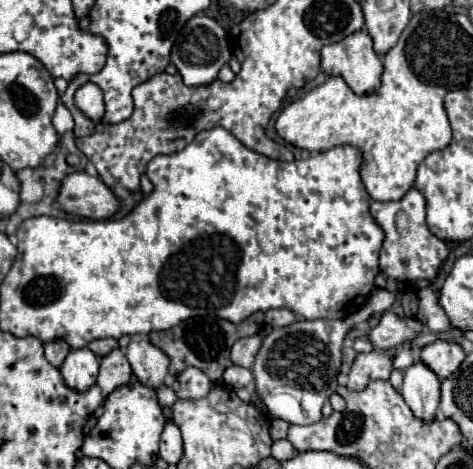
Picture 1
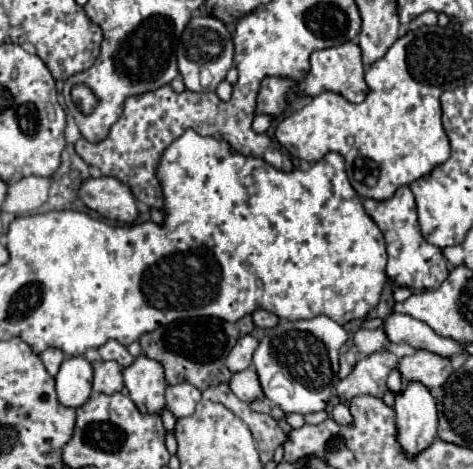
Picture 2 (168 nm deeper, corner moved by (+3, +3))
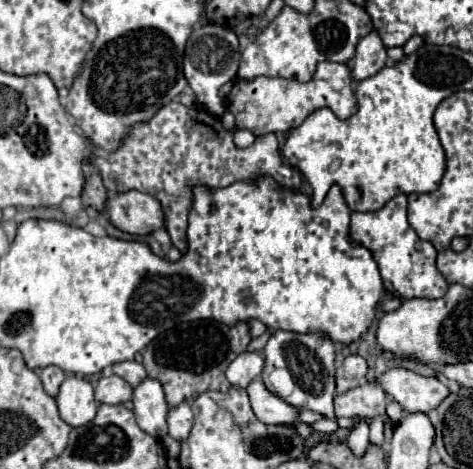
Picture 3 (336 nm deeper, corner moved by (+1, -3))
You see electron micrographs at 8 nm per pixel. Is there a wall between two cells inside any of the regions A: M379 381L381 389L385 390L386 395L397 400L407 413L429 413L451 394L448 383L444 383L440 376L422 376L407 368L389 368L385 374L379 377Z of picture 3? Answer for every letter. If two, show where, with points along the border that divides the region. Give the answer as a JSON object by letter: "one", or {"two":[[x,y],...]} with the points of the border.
{"A":"one"}

